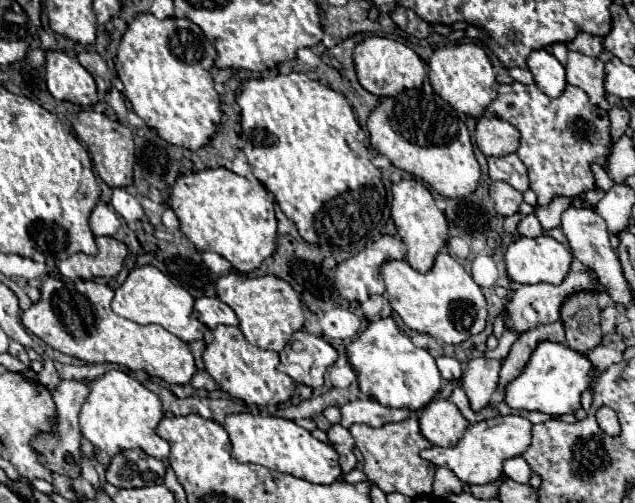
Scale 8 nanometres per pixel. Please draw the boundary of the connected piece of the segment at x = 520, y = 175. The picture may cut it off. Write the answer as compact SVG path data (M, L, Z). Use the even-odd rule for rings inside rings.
M516 154L490 156L488 158L488 168L490 168L490 178L492 180L504 180L510 186L514 186L518 192L528 190L528 170Z

